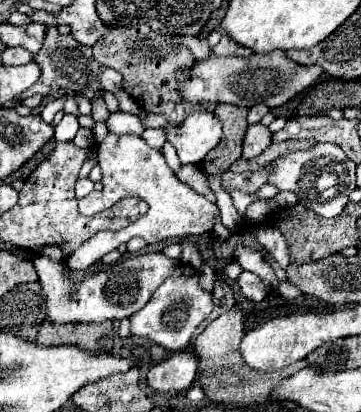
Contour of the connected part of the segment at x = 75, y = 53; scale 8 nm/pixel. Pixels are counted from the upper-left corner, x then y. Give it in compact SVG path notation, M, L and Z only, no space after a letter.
M48 27L46 33L46 41L42 51L34 57L34 61L40 65L42 75L36 81L36 85L32 85L24 95L30 97L34 93L48 97L52 93L64 93L64 89L68 89L74 95L84 95L88 101L94 101L98 97L102 97L102 87L98 81L98 75L102 71L102 65L94 61L92 57L92 49L80 45L72 35L60 35L56 27Z

